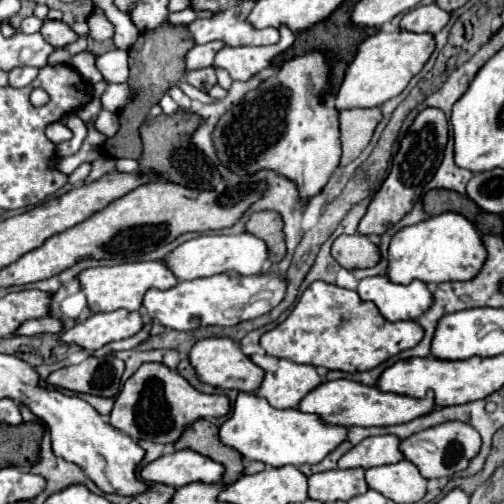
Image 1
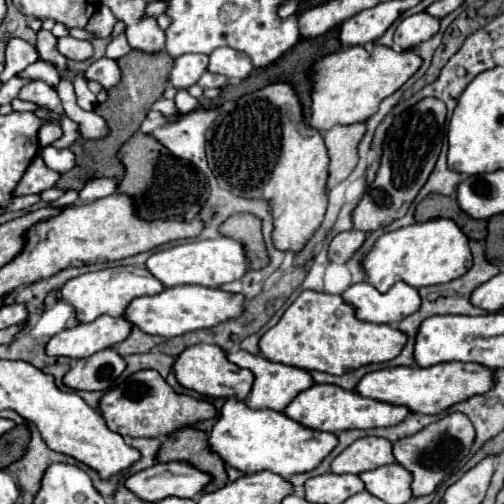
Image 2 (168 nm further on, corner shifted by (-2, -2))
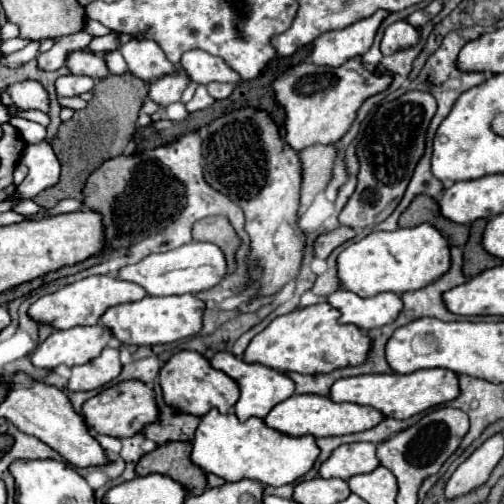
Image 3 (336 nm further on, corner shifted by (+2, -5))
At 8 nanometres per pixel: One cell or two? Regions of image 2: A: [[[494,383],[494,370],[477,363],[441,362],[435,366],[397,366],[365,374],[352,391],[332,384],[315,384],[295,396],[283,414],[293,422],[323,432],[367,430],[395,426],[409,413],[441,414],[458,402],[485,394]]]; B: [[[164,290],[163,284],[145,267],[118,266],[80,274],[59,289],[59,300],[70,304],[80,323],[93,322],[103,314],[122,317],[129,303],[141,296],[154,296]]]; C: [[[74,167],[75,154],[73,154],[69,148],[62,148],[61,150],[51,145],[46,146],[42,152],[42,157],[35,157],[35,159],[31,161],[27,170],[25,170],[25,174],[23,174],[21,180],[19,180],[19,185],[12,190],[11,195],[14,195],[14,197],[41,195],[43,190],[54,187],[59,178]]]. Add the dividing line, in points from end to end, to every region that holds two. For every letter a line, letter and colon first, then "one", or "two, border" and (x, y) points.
A: two, border (353, 390), (365, 397), (402, 405), (410, 411)
B: one
C: two, border (42, 157), (42, 161), (50, 169), (57, 171), (61, 175)

